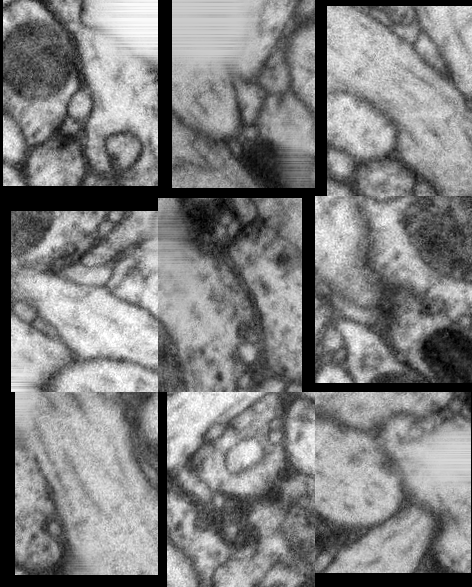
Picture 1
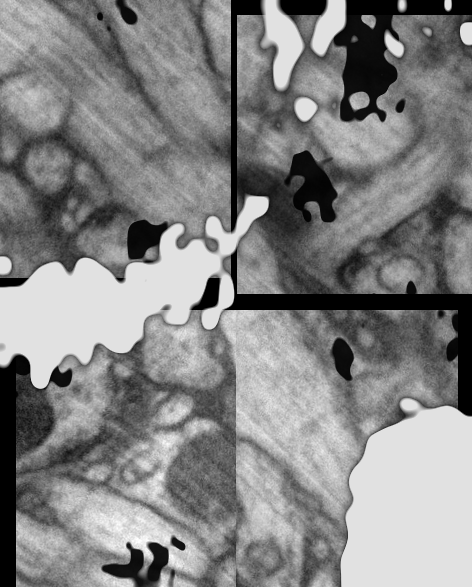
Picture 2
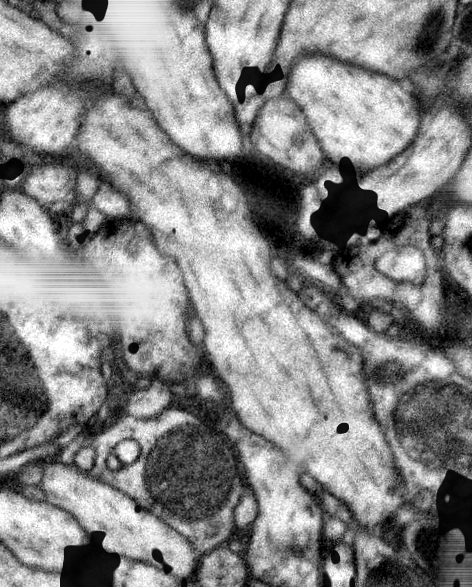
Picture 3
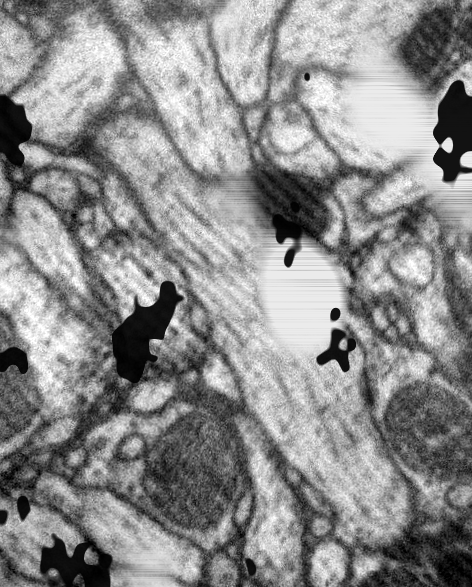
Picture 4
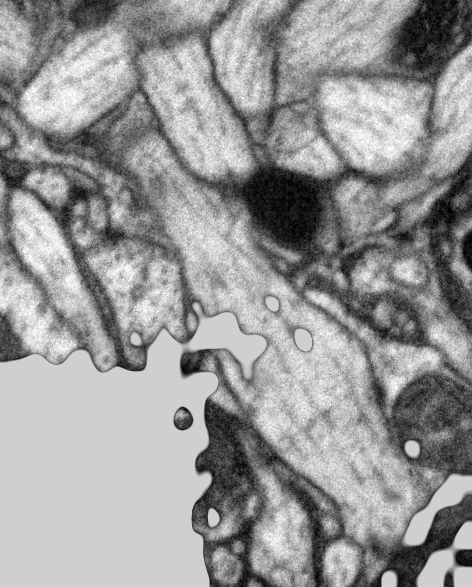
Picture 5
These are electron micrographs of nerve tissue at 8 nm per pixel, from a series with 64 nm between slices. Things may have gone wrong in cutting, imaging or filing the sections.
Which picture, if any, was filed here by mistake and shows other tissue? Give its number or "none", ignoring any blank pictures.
none

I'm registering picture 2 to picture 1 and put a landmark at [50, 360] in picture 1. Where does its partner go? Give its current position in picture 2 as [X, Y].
[50, 551]

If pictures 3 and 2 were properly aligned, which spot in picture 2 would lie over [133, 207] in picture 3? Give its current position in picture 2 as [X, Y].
[126, 199]

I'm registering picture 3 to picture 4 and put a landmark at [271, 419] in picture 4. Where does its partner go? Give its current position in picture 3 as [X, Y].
[270, 426]

